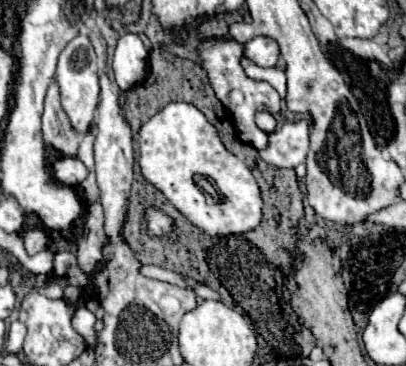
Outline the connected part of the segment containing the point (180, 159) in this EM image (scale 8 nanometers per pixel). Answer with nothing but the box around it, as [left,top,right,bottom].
[140,102,262,236]

